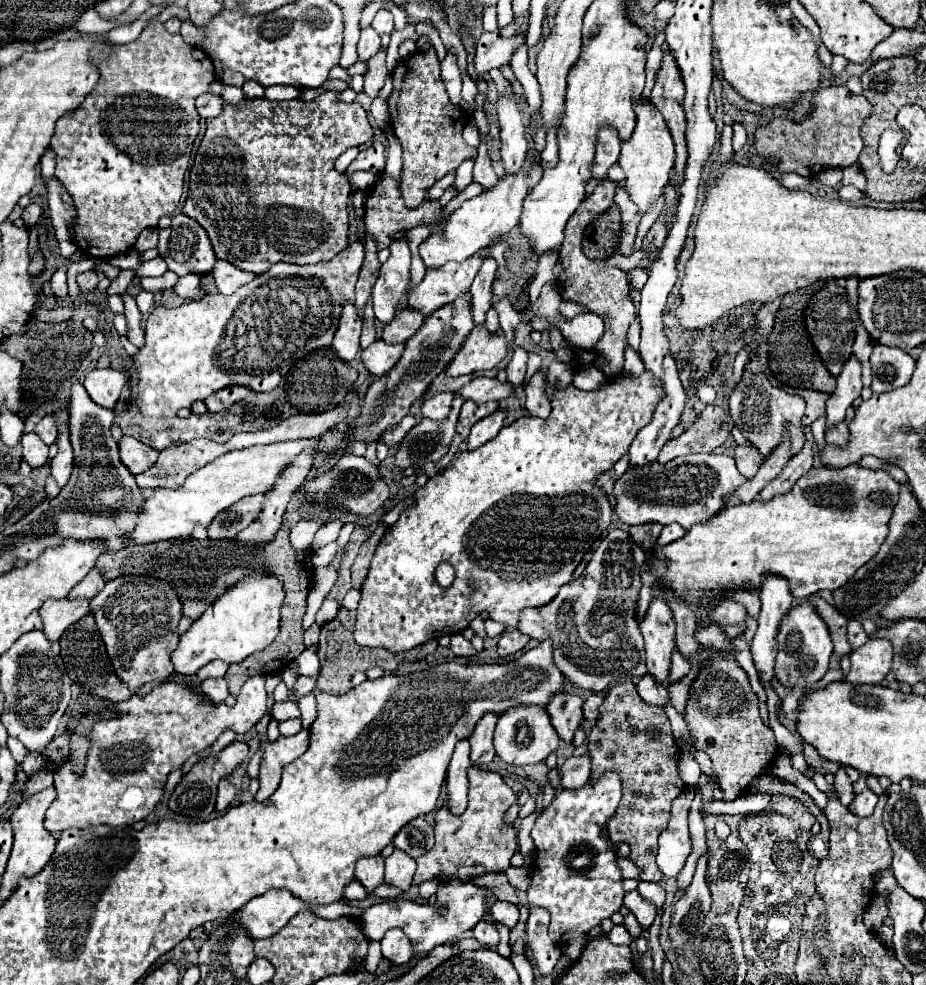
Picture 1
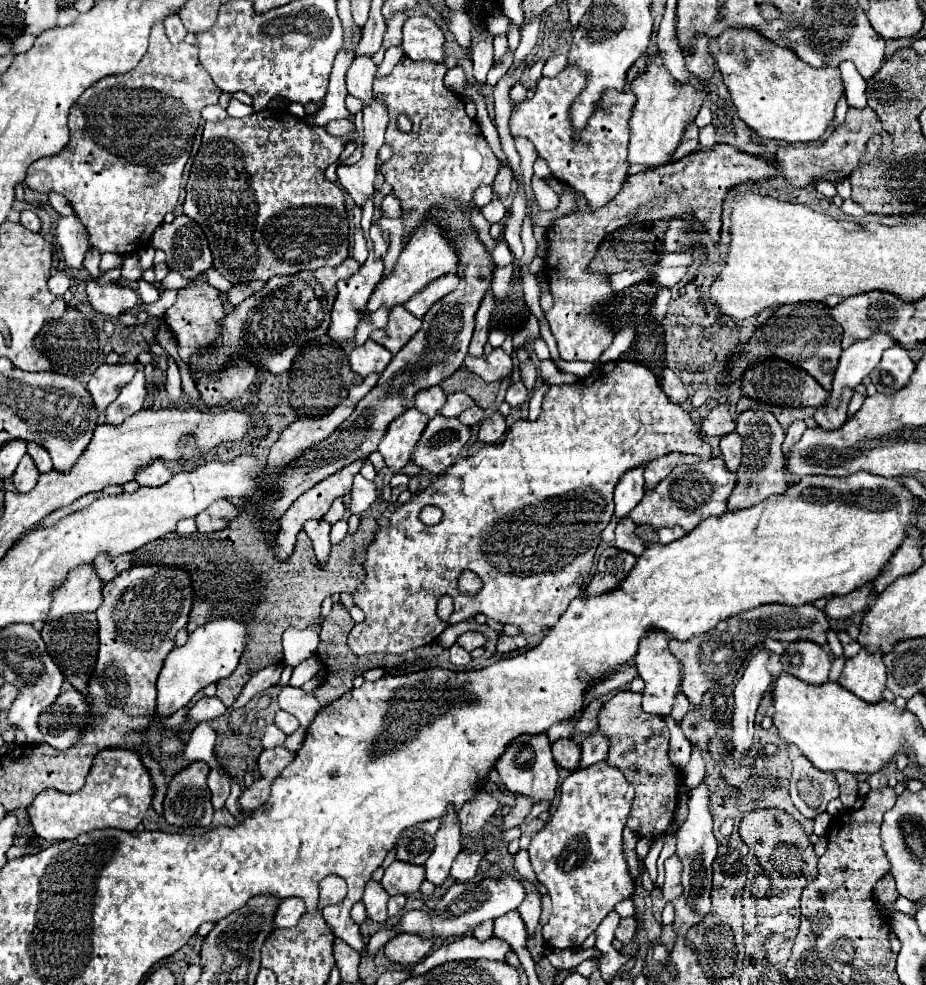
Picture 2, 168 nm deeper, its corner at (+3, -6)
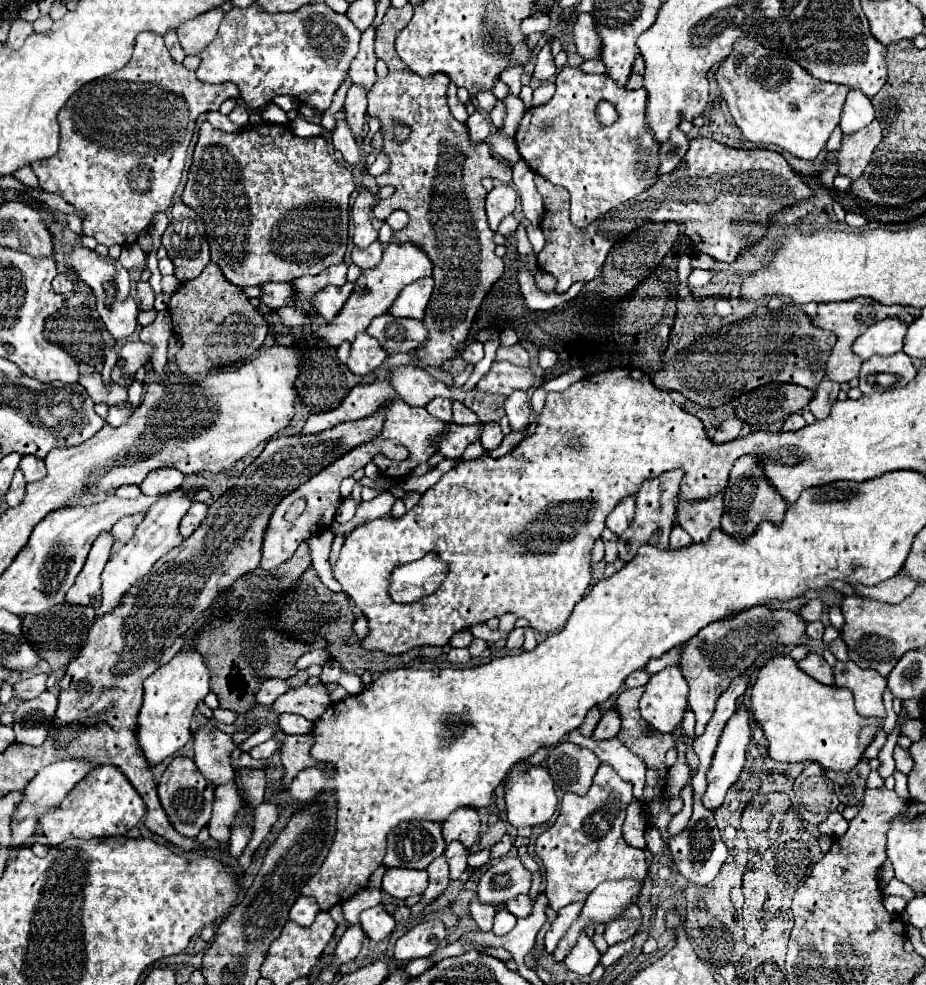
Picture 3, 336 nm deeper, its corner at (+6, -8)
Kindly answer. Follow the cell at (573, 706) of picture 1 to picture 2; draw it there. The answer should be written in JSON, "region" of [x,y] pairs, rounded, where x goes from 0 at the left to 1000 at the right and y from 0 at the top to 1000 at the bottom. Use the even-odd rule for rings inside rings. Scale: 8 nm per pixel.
{"region":[[[605,749],[596,755],[598,772],[611,782],[624,782],[626,774],[626,757],[613,749]]]}

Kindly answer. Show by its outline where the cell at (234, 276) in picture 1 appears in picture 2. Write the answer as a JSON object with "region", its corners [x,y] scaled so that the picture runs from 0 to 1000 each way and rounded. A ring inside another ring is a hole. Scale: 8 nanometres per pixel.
{"region":[[[266,286],[266,288],[253,288],[246,296],[244,303],[248,309],[259,309],[259,305],[266,305],[272,296],[279,296],[281,292],[285,292],[285,286]]]}

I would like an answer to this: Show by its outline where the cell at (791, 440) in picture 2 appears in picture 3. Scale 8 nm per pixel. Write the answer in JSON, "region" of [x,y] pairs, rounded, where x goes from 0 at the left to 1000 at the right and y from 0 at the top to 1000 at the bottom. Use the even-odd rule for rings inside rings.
{"region":[[[859,418],[859,420],[854,420],[852,424],[848,424],[848,428],[846,428],[846,435],[843,437],[848,437],[848,439],[854,439],[854,437],[863,437],[863,435],[867,435],[871,428],[869,428],[869,424],[863,420],[863,418]]]}

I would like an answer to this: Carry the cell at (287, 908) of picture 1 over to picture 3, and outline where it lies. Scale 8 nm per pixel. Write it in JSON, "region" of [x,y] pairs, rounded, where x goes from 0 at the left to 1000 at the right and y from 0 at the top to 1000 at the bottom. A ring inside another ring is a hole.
{"region":[[[323,910],[312,926],[312,932],[323,940],[334,940],[344,926],[347,924],[342,922],[342,916],[336,910]]]}

